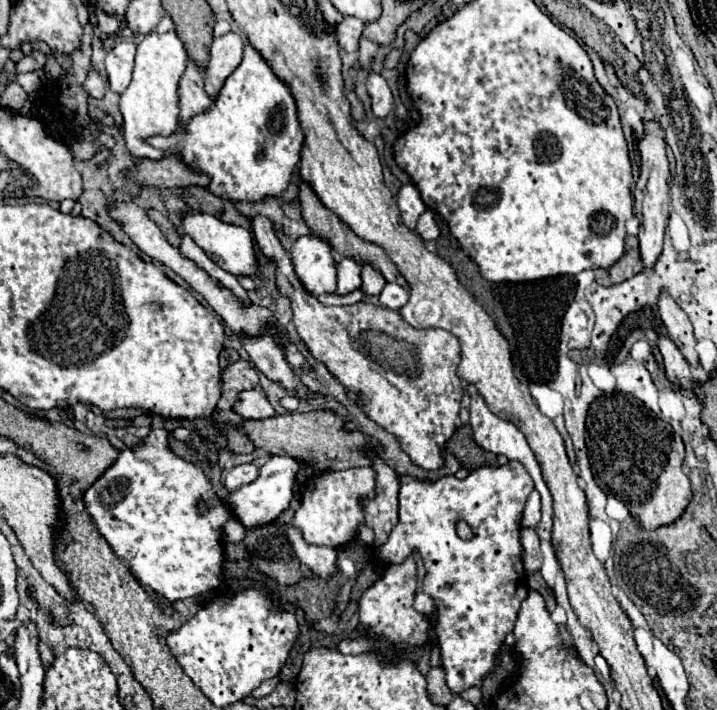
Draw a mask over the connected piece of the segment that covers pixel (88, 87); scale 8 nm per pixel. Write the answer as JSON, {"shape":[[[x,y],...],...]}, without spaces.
{"shape":[[[92,69],[84,81],[84,91],[94,97],[94,99],[102,99],[104,97],[104,81],[102,77]]]}

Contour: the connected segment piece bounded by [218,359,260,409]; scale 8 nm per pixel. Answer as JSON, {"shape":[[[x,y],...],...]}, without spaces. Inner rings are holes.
{"shape":[[[240,359],[222,371],[220,385],[222,385],[222,395],[220,395],[218,407],[220,409],[232,409],[238,391],[260,387],[260,379],[258,379],[256,369],[250,365],[250,361]]]}

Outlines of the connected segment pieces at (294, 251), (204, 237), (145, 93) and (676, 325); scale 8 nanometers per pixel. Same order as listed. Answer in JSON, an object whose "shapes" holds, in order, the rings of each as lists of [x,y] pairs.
{"shapes":[[[[316,235],[298,237],[290,249],[290,259],[306,291],[314,295],[336,291],[336,259],[324,239],[316,239]]],[[[188,213],[182,217],[182,229],[194,239],[198,247],[224,271],[242,277],[242,275],[256,275],[258,273],[258,263],[256,263],[256,253],[254,253],[254,239],[252,233],[244,227],[238,225],[228,225],[212,215],[206,213]]],[[[148,33],[136,47],[132,81],[120,95],[118,109],[124,117],[124,141],[134,157],[162,159],[166,153],[144,143],[152,135],[170,135],[178,129],[178,79],[186,67],[188,55],[176,33]]],[[[662,291],[660,297],[658,297],[658,311],[660,311],[660,319],[662,319],[664,327],[668,329],[670,339],[682,351],[682,355],[686,357],[686,361],[690,365],[698,367],[700,361],[698,361],[698,353],[694,349],[696,339],[694,339],[692,323],[688,319],[688,315],[676,305],[676,301],[666,291]]]]}

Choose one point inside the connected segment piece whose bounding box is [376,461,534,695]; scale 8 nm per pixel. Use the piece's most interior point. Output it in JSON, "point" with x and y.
{"point":[478,585]}

